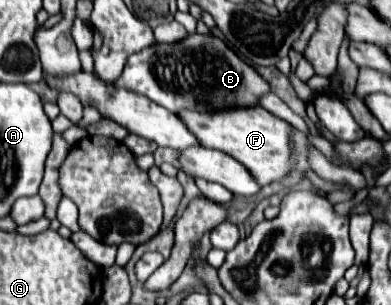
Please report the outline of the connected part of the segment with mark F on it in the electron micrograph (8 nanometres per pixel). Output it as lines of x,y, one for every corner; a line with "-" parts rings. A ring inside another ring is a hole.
261,106
255,108
233,108
231,112
177,112
179,118
183,118
183,124
195,132
195,138
205,148
221,150
229,156
233,156
237,162
241,162
251,176
255,176
255,182
269,184
273,180
283,178
289,168
295,164
293,144
291,144
291,132
293,128
267,112

